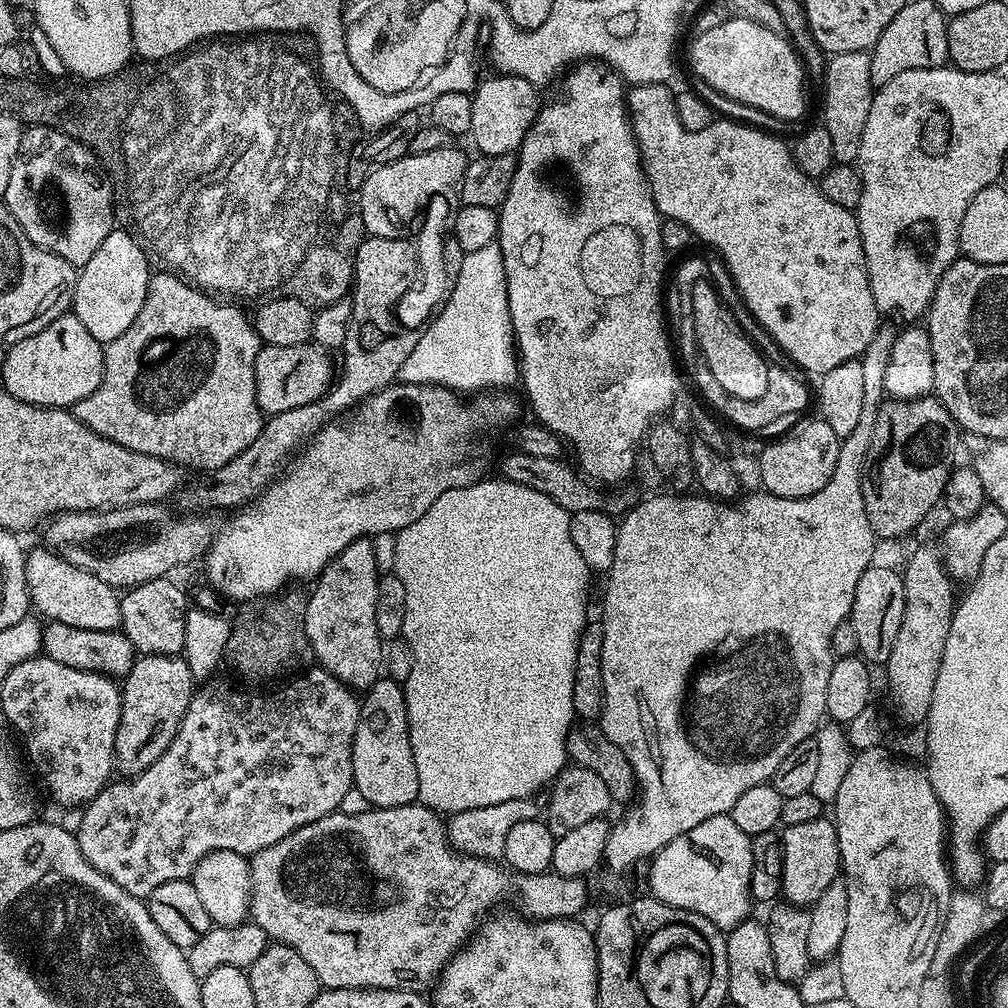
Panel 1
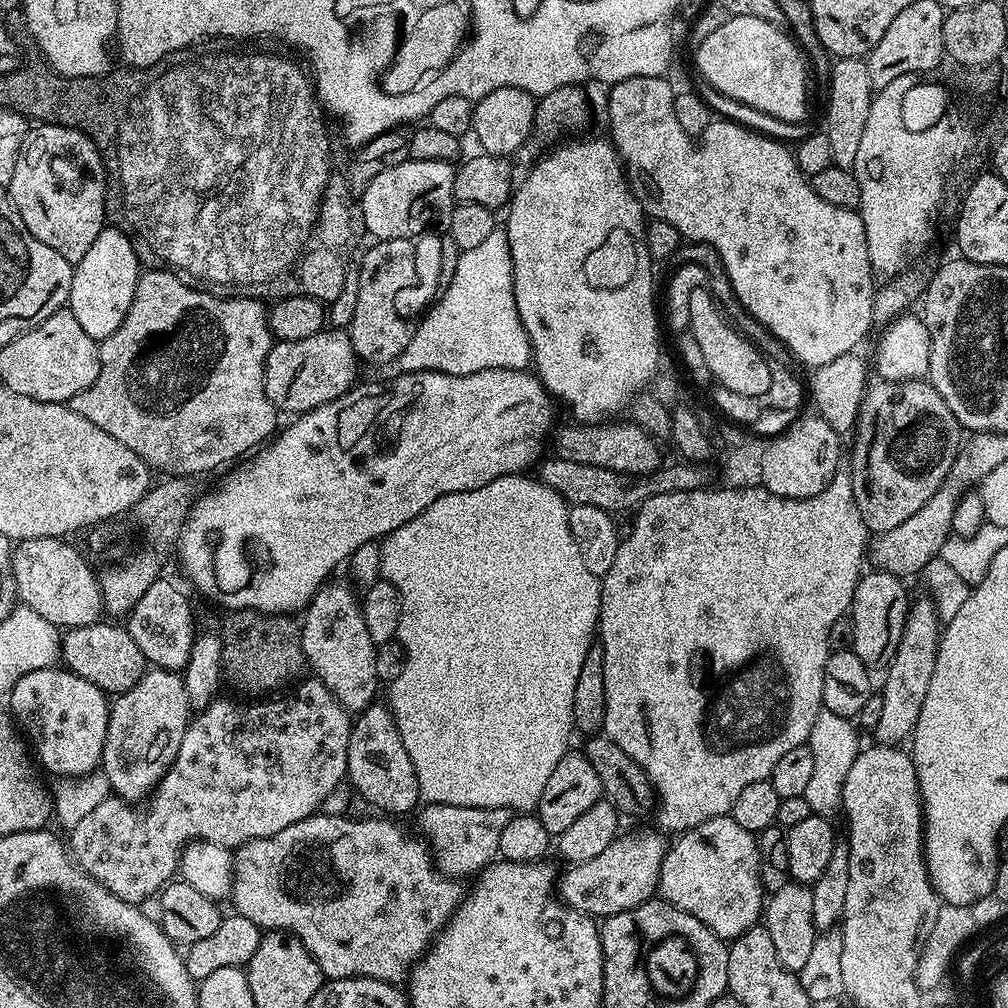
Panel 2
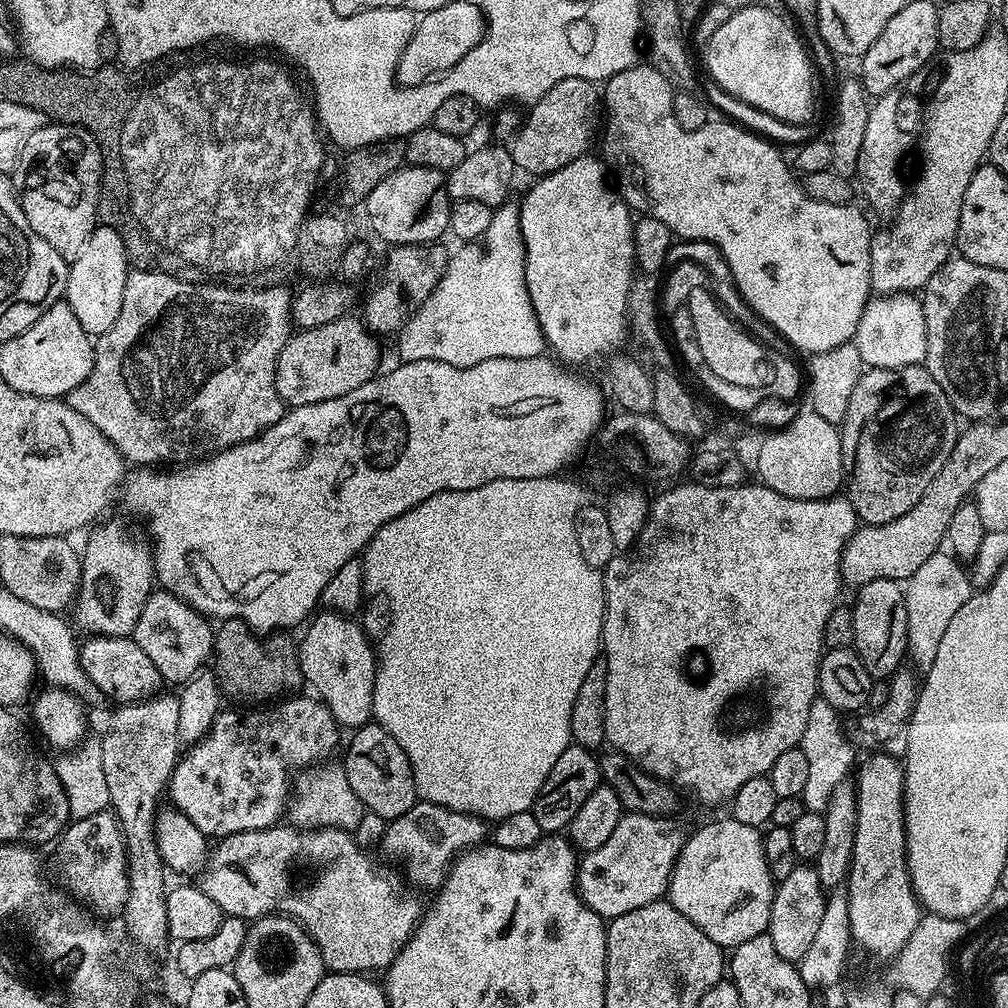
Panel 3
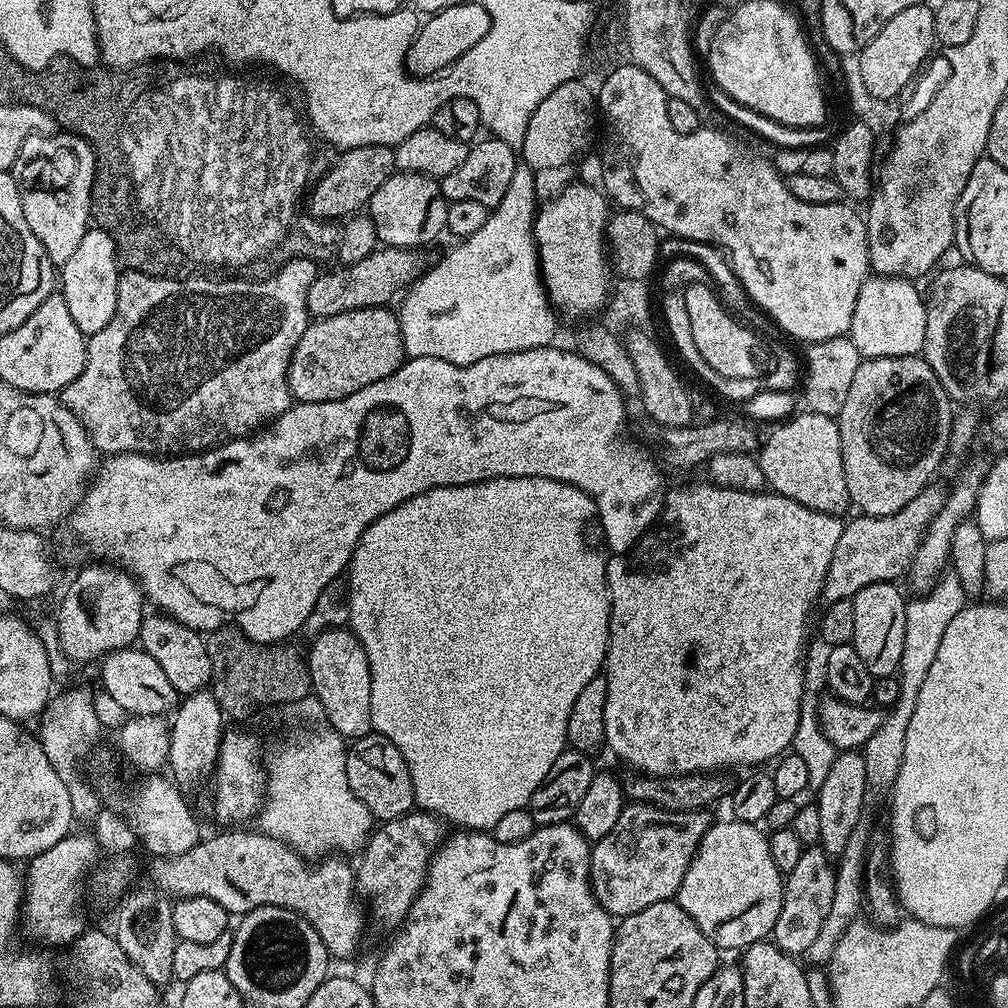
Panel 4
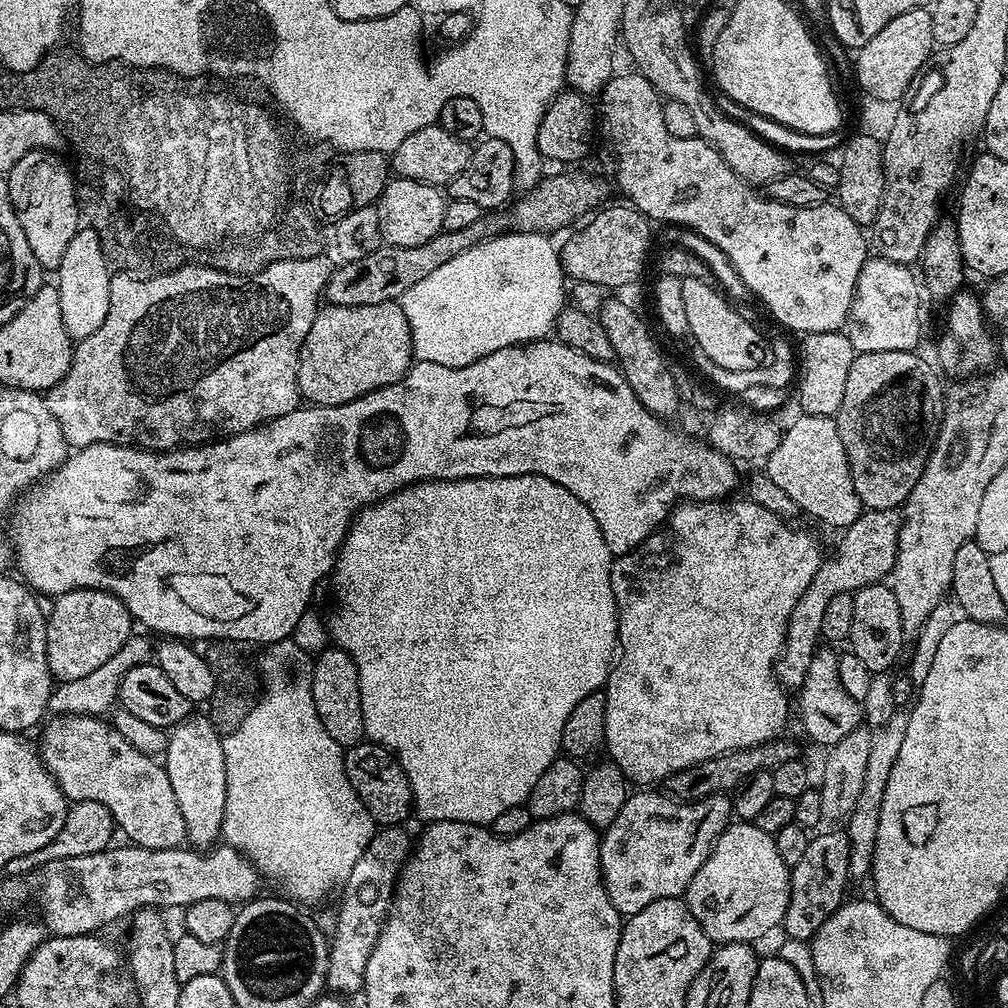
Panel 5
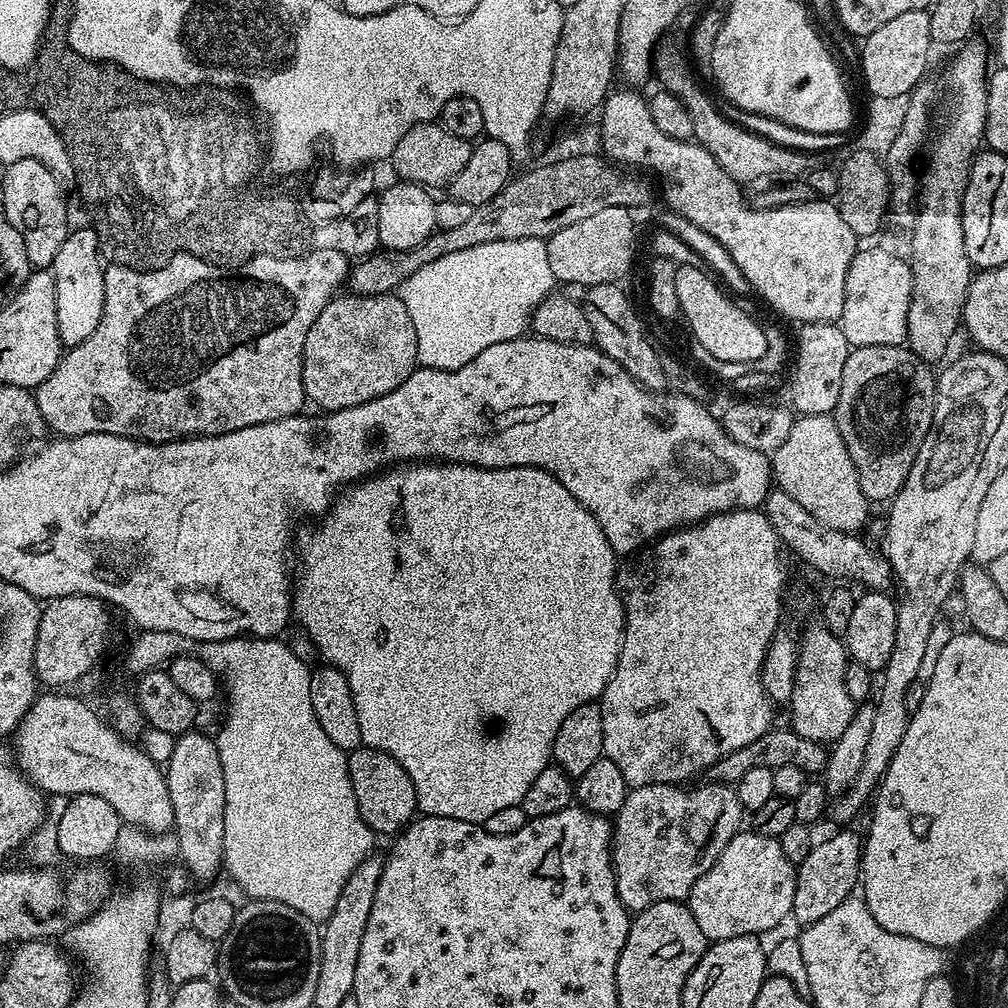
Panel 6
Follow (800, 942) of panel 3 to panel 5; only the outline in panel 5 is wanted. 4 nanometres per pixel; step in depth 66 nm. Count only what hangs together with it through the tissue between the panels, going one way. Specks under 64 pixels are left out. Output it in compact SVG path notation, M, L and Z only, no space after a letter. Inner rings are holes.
M845 831L828 832L819 839L809 839L805 854L790 869L790 874L790 902L787 903L782 930L794 940L808 942L824 925L826 918L836 912L845 901L846 886L850 884L849 839Z

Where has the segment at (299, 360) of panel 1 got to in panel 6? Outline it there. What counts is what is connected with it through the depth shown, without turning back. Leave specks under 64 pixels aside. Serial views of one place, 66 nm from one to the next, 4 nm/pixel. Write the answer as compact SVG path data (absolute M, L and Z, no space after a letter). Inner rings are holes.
M382 292L373 296L337 294L330 303L314 318L310 334L306 336L304 347L304 395L317 404L317 409L337 412L362 402L382 398L390 390L398 390L418 367L418 338L414 322L410 322L410 310L399 295Z

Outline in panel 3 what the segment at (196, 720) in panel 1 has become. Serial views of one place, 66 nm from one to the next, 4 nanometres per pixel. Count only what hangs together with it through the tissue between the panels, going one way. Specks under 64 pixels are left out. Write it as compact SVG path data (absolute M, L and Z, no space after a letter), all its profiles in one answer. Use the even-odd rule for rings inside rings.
M304 695L255 710L218 713L208 733L176 761L166 789L167 799L176 803L175 811L190 818L209 838L273 827L289 807L293 774L327 761L342 735L323 700ZM105 810L81 820L72 820L56 846L56 864L60 867L61 878L68 883L67 891L89 909L97 908L92 909L97 913L119 913L128 897L128 849L115 815Z

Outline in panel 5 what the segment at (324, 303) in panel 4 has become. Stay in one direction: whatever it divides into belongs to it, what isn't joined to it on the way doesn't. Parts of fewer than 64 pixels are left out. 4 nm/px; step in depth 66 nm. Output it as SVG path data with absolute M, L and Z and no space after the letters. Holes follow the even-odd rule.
M564 172L561 176L545 175L534 187L511 201L507 209L508 216L504 210L488 210L480 215L478 222L466 226L466 230L441 230L434 238L430 238L430 242L422 242L422 246L389 244L366 254L366 257L357 262L337 265L327 280L323 297L328 304L340 306L377 305L378 302L387 300L399 301L400 297L406 294L406 290L414 286L414 282L422 282L422 278L427 278L434 270L438 270L442 262L450 262L454 254L470 250L470 246L480 240L487 240L511 228L522 232L553 234L552 232L558 231L559 228L574 223L579 216L587 217L597 207L596 199L599 196L600 184L592 176L583 176L580 172Z

